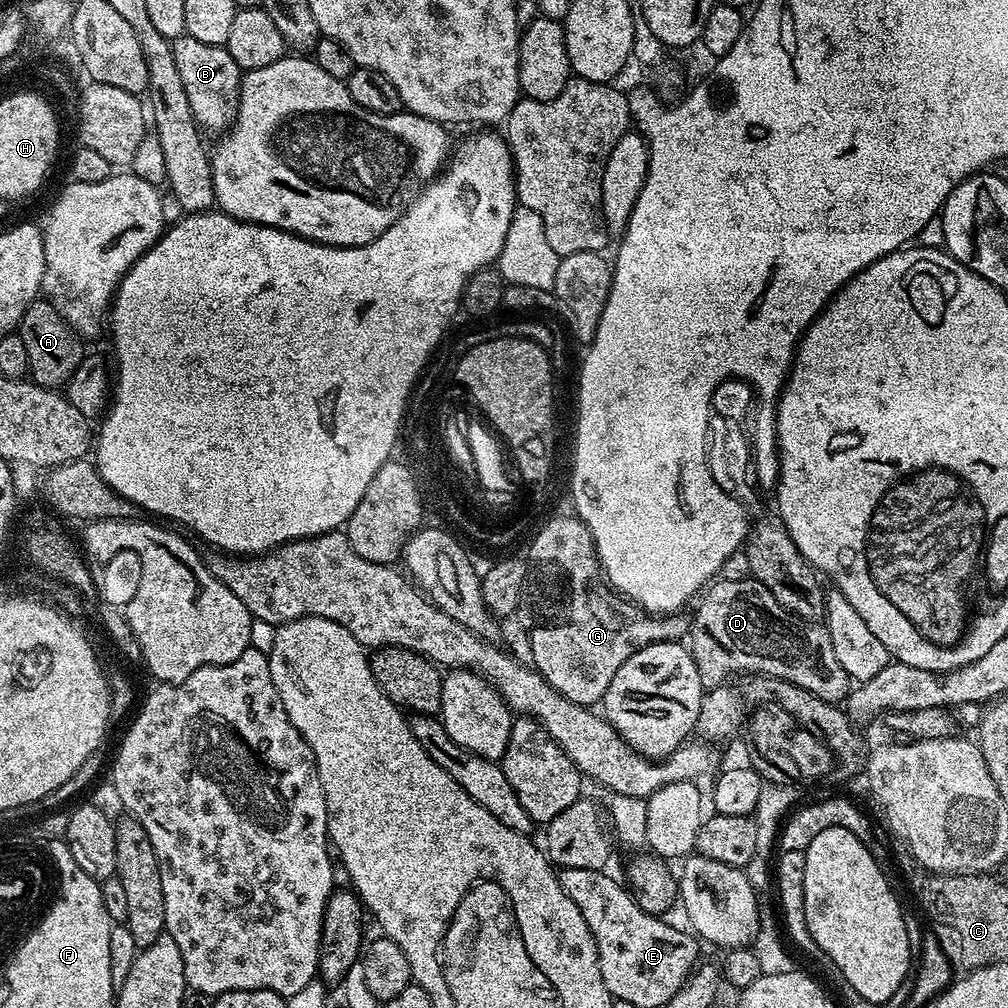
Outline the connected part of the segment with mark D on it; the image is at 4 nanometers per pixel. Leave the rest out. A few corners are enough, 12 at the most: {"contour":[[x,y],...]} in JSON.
{"contour":[[720,578],[686,647],[705,689],[761,672],[849,695],[827,627]]}

